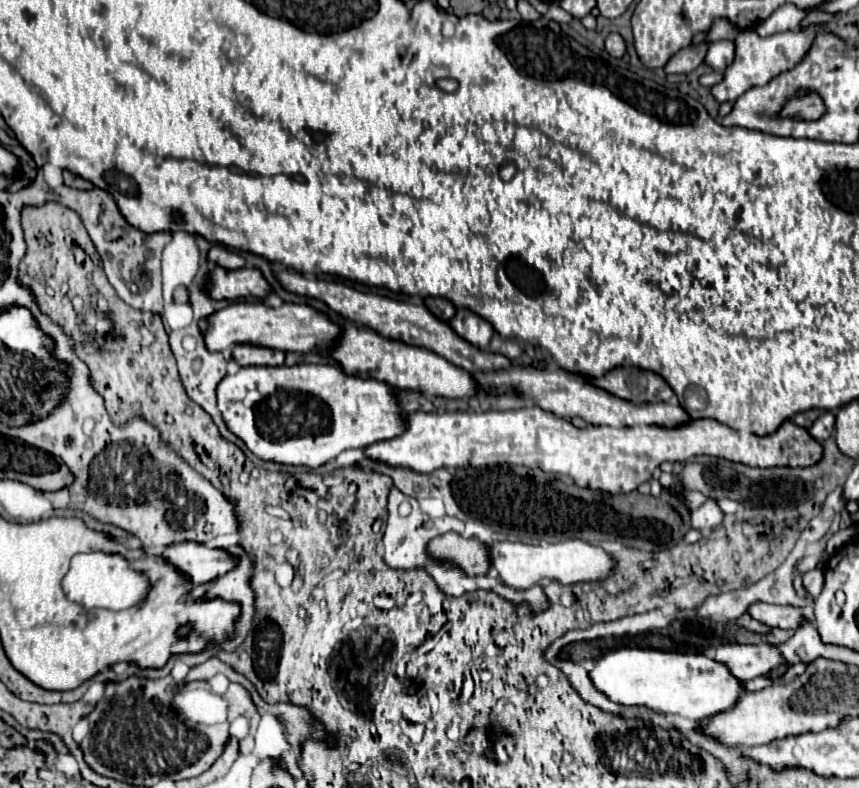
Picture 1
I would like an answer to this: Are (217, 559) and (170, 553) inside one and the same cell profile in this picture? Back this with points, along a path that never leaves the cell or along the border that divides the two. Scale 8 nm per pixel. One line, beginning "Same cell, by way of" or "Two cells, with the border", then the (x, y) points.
Same cell, by way of (195, 556)

